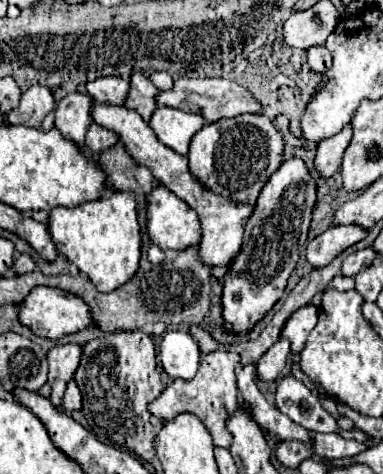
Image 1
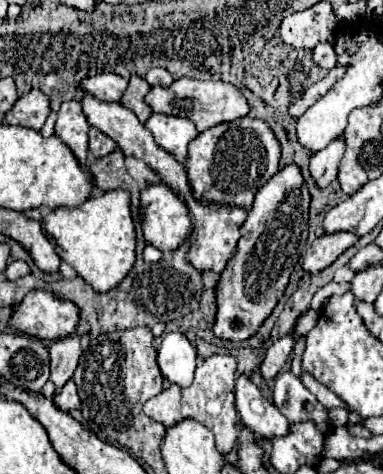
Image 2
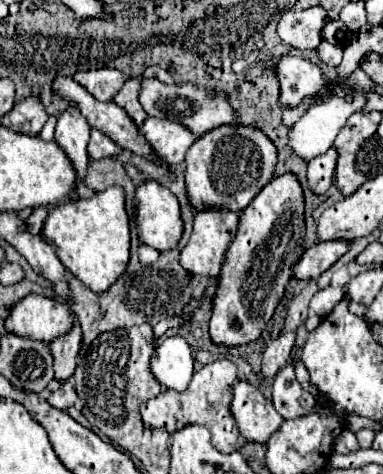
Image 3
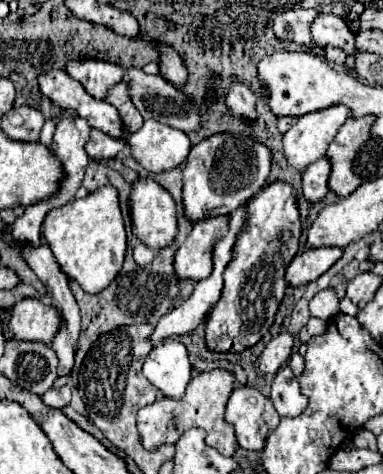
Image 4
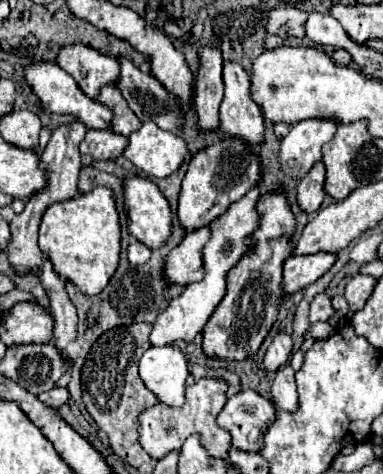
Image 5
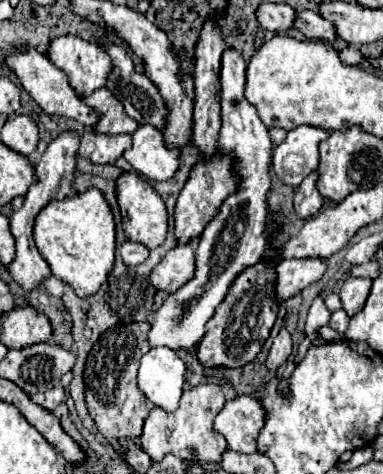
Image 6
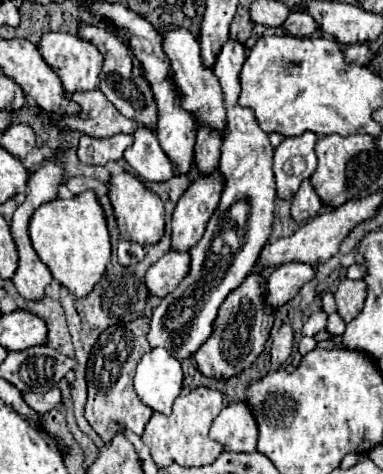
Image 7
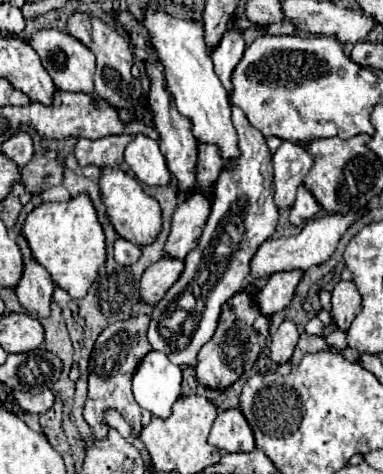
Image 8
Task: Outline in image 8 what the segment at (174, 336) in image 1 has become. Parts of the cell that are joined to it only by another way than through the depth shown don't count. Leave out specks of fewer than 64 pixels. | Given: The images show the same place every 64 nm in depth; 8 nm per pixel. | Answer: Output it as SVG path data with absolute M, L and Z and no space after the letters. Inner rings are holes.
M150 352L134 374L134 400L152 416L168 418L174 402L180 398L180 382L180 366L172 364L164 352Z

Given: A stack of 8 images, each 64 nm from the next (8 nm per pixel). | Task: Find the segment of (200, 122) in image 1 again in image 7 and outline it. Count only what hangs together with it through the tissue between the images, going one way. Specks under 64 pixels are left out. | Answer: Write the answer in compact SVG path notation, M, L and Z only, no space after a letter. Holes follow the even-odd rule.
M138 128L134 132L134 144L126 148L124 160L148 182L166 182L176 174L172 162L160 148L156 134L148 128Z

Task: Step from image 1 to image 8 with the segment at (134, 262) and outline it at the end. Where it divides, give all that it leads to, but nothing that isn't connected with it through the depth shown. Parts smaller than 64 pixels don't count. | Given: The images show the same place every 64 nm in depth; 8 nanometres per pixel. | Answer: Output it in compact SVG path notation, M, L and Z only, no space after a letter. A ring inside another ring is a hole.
M80 194L66 202L36 206L26 216L24 228L20 232L28 240L32 256L36 256L36 260L48 268L48 274L56 286L66 290L72 298L82 298L88 292L98 274L98 266L102 266L106 260L104 232L88 196Z

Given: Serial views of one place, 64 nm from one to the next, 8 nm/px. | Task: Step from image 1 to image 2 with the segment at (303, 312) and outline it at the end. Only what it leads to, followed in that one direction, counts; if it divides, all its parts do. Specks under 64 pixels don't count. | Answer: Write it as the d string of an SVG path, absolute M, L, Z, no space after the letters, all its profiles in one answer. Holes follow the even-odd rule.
M308 310L308 312L306 312L306 314L302 314L302 316L300 316L300 320L296 322L294 332L296 332L296 334L308 334L308 332L316 326L316 320L318 320L318 312Z

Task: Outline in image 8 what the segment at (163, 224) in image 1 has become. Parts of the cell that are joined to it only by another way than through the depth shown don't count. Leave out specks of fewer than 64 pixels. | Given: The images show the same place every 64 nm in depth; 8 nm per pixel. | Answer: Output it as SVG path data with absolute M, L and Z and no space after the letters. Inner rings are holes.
M104 168L98 184L100 184L100 194L102 194L102 200L106 206L106 216L112 224L112 228L116 230L116 234L138 246L152 244L162 228L162 216L160 216L158 202L154 198L150 198L148 194L144 194L140 182L122 170Z

